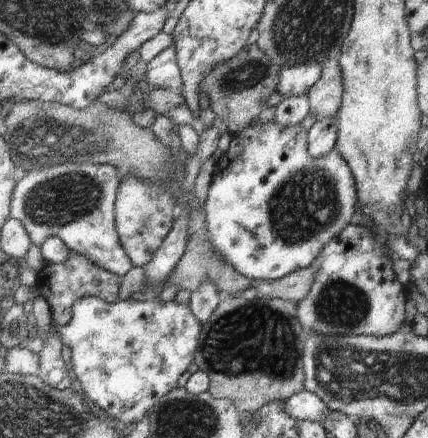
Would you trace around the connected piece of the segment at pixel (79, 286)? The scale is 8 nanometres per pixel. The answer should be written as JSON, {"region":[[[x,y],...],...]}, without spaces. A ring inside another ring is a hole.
{"region":[[[70,252],[70,257],[63,264],[45,262],[43,268],[38,272],[37,278],[39,294],[49,303],[53,322],[58,325],[68,323],[72,316],[72,304],[78,298],[97,297],[108,303],[117,302],[122,281],[122,277],[103,270],[87,257],[75,255],[73,252]]]}

